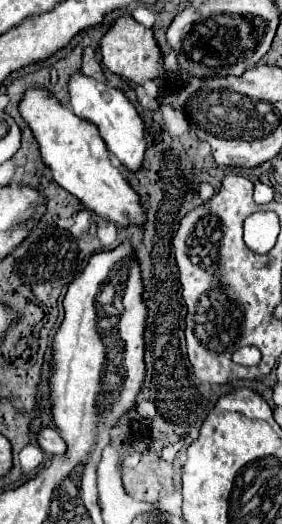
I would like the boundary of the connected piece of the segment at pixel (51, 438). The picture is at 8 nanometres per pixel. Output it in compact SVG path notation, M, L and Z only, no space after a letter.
M55 427L41 429L37 433L37 441L47 455L65 455L65 451L67 451L65 441L59 437L59 431Z

